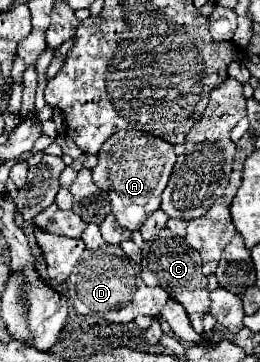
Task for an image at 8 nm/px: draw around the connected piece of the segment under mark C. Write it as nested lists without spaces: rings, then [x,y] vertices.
[[[168,228],[160,230],[160,234],[152,242],[144,242],[142,246],[142,280],[148,286],[160,286],[168,292],[168,296],[180,302],[194,326],[196,332],[202,332],[202,316],[210,310],[208,298],[208,278],[200,270],[200,254],[188,246],[188,242]]]

